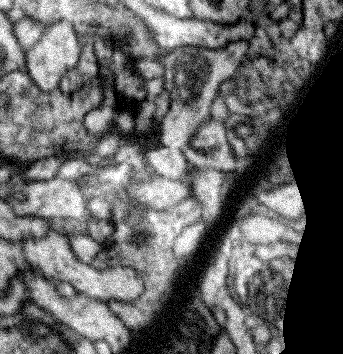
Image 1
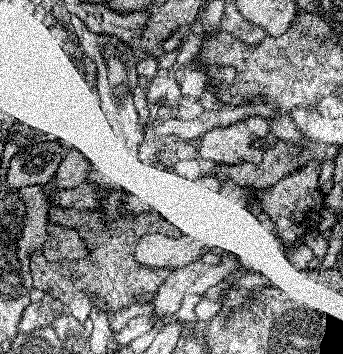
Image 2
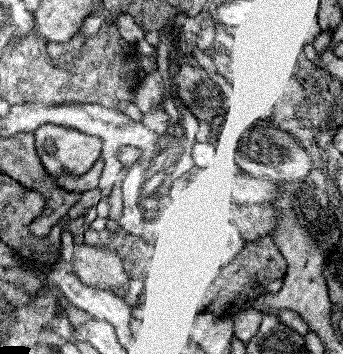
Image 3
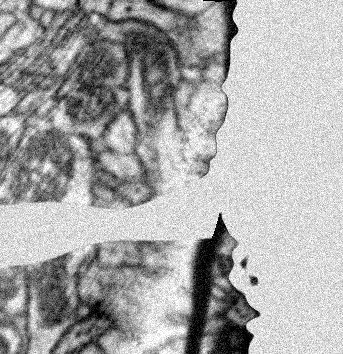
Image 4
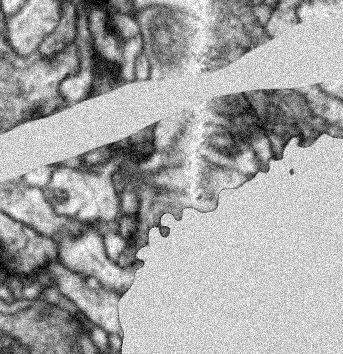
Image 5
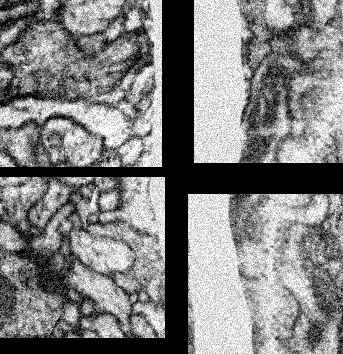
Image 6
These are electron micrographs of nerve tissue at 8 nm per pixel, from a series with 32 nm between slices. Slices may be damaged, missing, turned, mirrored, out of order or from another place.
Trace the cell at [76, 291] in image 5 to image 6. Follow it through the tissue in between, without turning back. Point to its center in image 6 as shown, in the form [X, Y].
[110, 299]

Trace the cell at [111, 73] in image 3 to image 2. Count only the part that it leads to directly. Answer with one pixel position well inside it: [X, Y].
[306, 64]

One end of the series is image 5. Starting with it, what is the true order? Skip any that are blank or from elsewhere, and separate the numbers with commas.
5, 1, 2, 4, 6, 3

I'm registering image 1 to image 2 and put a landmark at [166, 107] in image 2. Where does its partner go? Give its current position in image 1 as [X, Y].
[151, 141]

